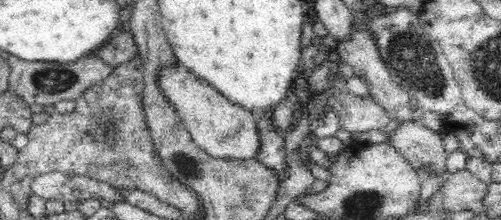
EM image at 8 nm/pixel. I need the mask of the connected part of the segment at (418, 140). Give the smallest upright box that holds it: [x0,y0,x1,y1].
[386,122,450,181]

